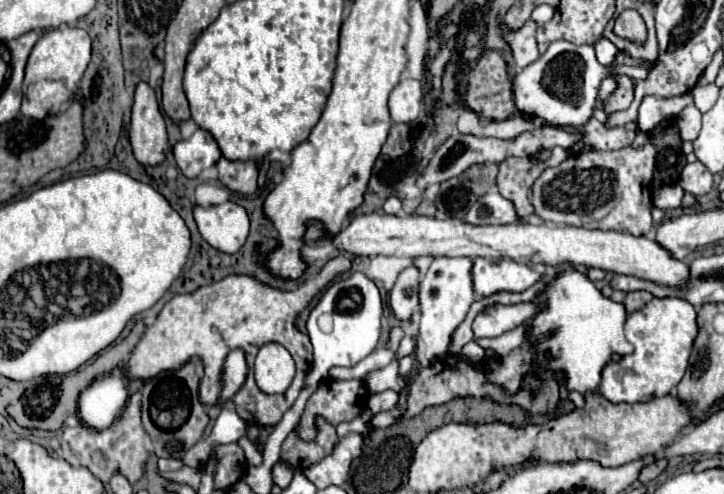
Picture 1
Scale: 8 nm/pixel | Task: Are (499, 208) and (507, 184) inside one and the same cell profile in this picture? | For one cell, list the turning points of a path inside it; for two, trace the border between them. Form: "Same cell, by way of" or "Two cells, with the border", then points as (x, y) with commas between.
Two cells, with the border (499, 193), (505, 199), (512, 201), (513, 207), (516, 211), (516, 216), (518, 216), (518, 222)

